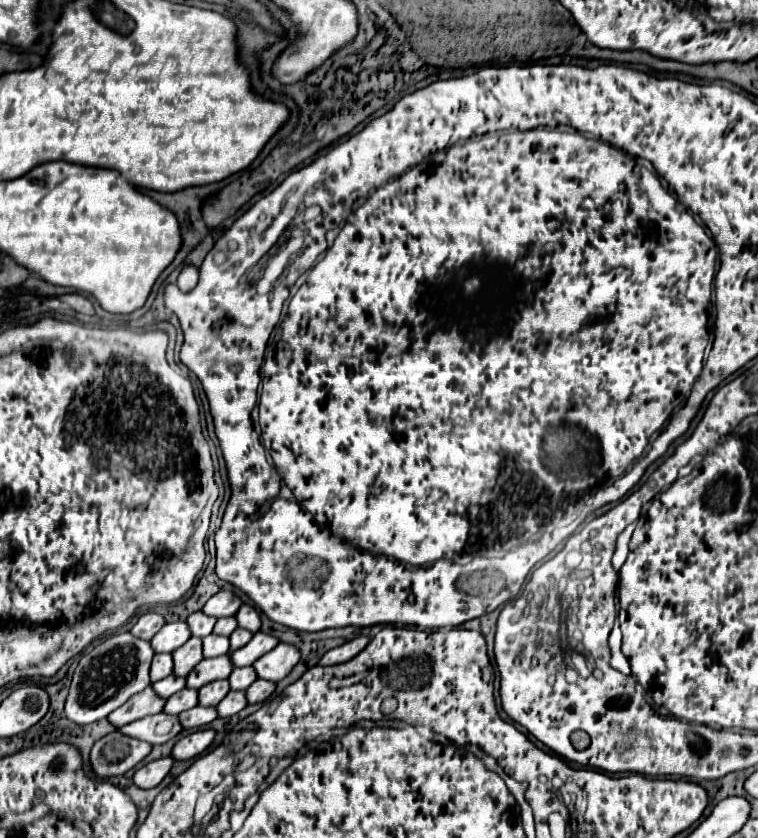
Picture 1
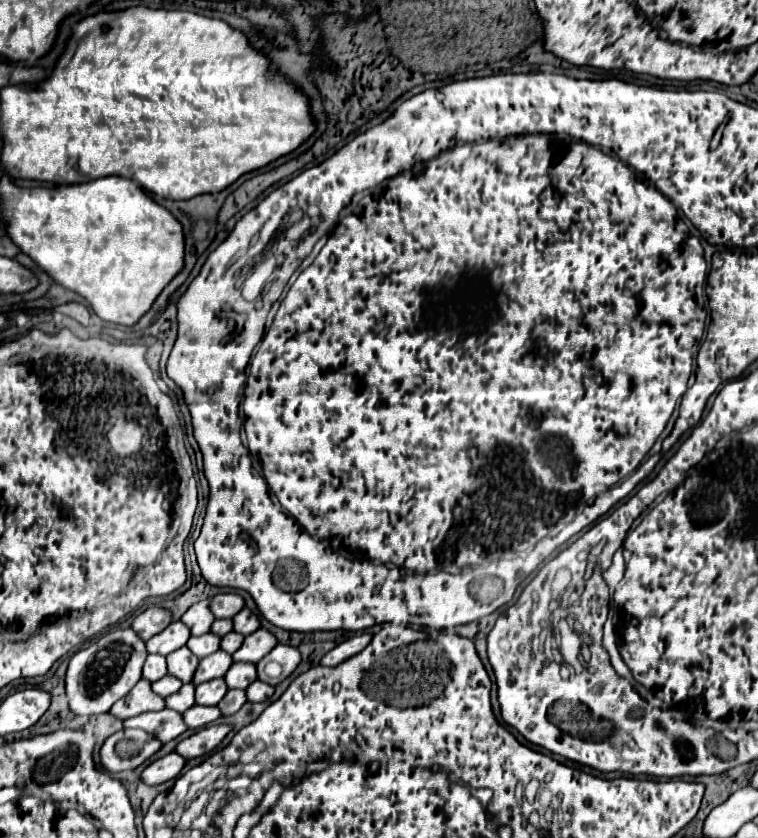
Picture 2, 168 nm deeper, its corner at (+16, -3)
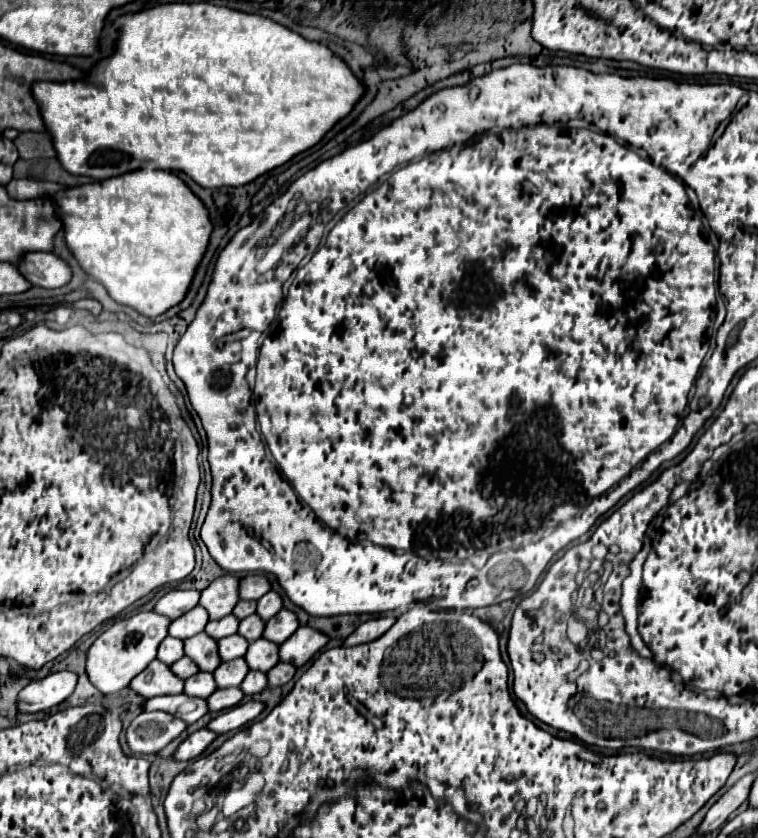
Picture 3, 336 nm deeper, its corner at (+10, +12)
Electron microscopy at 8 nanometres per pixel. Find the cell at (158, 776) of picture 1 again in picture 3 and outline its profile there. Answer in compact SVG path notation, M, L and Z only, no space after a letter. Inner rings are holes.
M198 730L198 732L194 732L194 734L190 734L178 748L176 748L176 752L172 754L172 758L176 760L176 762L188 762L188 760L194 760L194 758L198 758L204 750L206 750L206 746L212 742L216 738L216 734L214 732L210 732L210 730Z

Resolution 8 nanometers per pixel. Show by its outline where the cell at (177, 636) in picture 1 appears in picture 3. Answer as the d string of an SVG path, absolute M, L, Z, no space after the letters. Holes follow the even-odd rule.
M196 606L190 612L186 612L182 618L172 620L170 626L168 626L168 634L172 638L186 640L186 638L190 638L194 634L200 634L204 630L206 622L208 622L208 614L204 612L202 606Z

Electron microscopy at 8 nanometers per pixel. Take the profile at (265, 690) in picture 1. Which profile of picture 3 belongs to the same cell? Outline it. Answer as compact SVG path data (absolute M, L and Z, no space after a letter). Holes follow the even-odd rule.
M278 662L274 668L270 668L266 672L266 678L268 678L268 686L282 686L286 682L292 680L296 668L292 664L286 664L286 662Z

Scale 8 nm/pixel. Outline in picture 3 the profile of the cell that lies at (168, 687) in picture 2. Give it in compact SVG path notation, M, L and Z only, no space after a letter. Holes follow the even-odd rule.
M182 656L178 662L174 662L174 664L170 666L170 670L172 670L178 678L186 680L186 678L190 678L192 674L198 672L198 666L196 666L188 656Z

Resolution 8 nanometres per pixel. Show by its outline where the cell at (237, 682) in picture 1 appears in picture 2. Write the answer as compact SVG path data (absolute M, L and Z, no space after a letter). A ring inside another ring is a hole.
M234 663L226 673L226 683L230 689L246 689L258 679L254 663Z

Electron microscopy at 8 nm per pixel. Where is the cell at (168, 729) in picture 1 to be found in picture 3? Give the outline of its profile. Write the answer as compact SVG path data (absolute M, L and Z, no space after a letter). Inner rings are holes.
M186 694L150 698L150 700L146 700L144 710L162 710L162 712L168 712L168 714L184 720L186 724L196 722L198 718L202 718L208 712L206 700L202 700L202 698L190 698Z

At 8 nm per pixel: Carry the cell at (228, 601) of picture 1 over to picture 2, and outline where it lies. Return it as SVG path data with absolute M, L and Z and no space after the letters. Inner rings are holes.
M218 593L216 597L212 597L212 613L216 615L216 619L222 619L222 617L234 617L236 613L242 611L244 607L244 599L238 595L238 593Z

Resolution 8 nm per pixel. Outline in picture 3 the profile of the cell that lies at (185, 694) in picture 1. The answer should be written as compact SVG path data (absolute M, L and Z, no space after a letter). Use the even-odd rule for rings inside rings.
M196 672L194 676L184 680L184 694L188 694L188 696L206 698L214 690L216 690L216 684L214 684L214 678L210 672Z

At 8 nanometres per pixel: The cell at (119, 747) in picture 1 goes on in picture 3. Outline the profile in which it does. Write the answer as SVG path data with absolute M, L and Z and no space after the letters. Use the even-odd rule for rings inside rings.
M142 712L130 722L126 742L134 754L156 754L184 728L182 720L166 712Z

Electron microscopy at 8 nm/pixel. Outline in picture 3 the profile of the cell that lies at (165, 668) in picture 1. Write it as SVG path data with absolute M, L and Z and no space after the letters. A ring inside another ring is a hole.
M166 636L162 640L162 644L158 646L158 660L162 660L164 664L174 664L176 660L180 660L184 656L184 650L182 650L182 640L178 638L172 638L172 636Z

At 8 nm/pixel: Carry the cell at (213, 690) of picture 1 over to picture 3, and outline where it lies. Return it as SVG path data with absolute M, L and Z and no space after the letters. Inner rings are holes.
M234 658L230 662L222 662L214 672L214 682L218 688L230 688L230 686L240 686L248 672L248 666L244 658Z

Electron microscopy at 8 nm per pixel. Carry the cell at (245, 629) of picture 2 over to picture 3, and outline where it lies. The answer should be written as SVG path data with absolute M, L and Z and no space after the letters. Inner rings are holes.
M268 592L264 594L258 602L256 602L256 614L266 622L270 620L270 616L274 616L278 610L282 608L282 600L276 592Z

